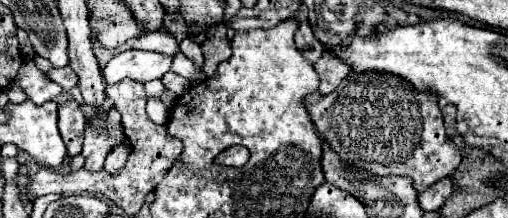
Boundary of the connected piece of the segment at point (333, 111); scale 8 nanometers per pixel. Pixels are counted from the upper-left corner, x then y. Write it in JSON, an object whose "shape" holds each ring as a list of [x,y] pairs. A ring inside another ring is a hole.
{"shape":[[[365,70],[361,74],[351,72],[331,94],[309,94],[303,100],[303,106],[307,108],[307,114],[317,132],[327,138],[331,148],[335,148],[335,152],[339,152],[343,160],[359,168],[367,168],[371,174],[377,176],[409,176],[417,192],[423,192],[437,180],[449,176],[461,162],[461,154],[453,140],[449,138],[447,142],[437,96],[433,92],[417,90],[401,76],[379,70]]]}

